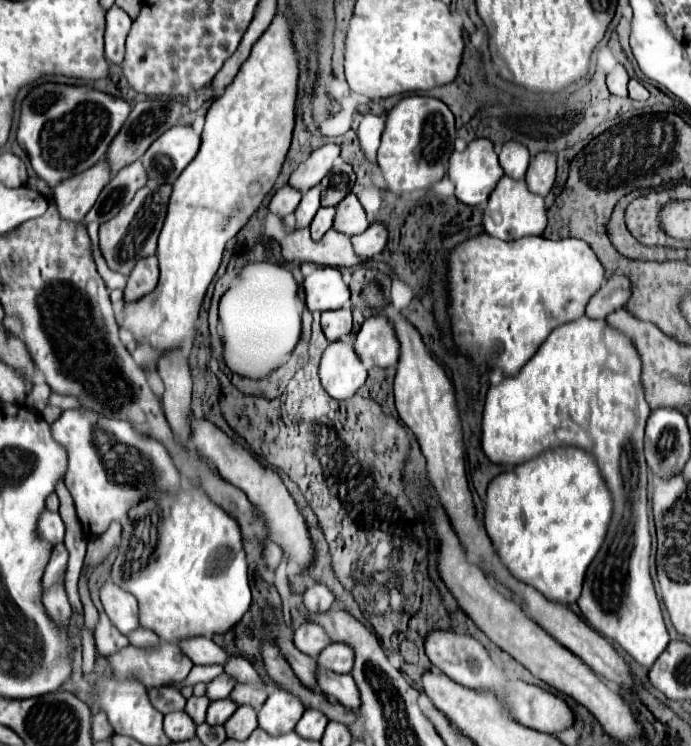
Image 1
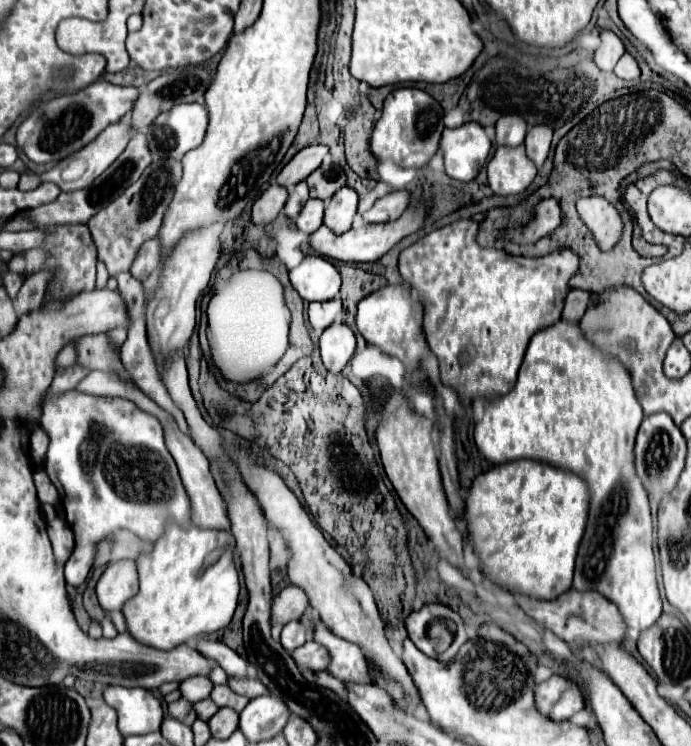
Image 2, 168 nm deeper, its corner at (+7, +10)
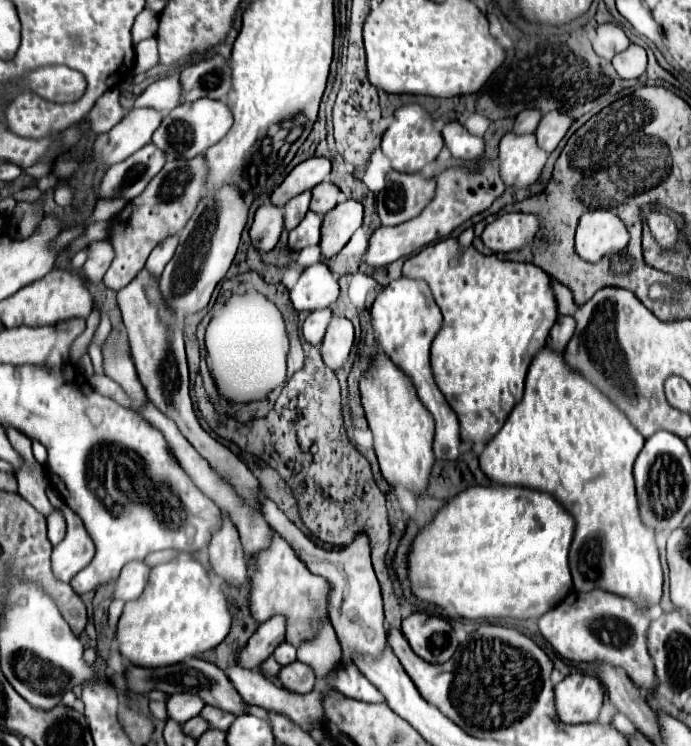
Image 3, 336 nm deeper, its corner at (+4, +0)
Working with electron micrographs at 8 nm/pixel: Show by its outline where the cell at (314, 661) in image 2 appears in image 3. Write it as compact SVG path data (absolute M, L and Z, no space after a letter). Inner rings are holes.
M298 660L288 666L282 666L282 670L278 672L278 678L282 680L282 686L286 690L296 692L296 694L312 692L314 684L316 684L316 674L314 674L312 666L298 662Z

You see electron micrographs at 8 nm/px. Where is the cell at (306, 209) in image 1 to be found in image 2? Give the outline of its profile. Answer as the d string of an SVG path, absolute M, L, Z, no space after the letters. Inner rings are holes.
M299 182L295 184L293 188L289 188L289 200L283 208L283 212L287 214L287 218L295 220L301 212L301 208L305 206L305 202L309 200L309 188L307 188L307 182Z

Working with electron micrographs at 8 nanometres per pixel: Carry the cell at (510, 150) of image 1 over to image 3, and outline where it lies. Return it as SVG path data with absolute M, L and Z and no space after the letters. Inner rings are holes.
M524 110L524 112L520 112L520 114L516 116L514 126L512 126L512 132L518 134L518 136L522 136L522 134L534 134L538 122L540 122L538 112L534 112L534 110Z

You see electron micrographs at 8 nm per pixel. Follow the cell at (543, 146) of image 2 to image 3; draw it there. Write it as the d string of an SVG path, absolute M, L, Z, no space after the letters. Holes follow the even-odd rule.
M548 112L538 128L536 128L536 140L538 140L538 146L544 150L544 152L554 152L554 148L558 146L558 142L564 138L566 130L570 128L572 120L570 116L562 114L562 112Z

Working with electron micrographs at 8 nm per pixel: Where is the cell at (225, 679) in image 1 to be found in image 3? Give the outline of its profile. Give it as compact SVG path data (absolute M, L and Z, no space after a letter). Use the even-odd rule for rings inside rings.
M172 694L168 698L168 716L172 720L180 720L180 724L198 716L202 708L204 708L202 698L194 694Z

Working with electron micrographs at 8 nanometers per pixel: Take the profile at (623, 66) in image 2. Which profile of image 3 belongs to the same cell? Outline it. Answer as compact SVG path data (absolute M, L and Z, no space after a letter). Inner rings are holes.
M630 44L630 48L618 54L612 64L622 80L638 80L646 72L646 50L642 46Z

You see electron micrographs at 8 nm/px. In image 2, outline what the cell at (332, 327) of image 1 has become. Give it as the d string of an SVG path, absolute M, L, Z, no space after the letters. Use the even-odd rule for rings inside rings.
M333 298L327 302L311 302L307 314L309 314L309 324L315 330L323 332L327 326L331 326L337 320L337 316L341 316L341 300Z

